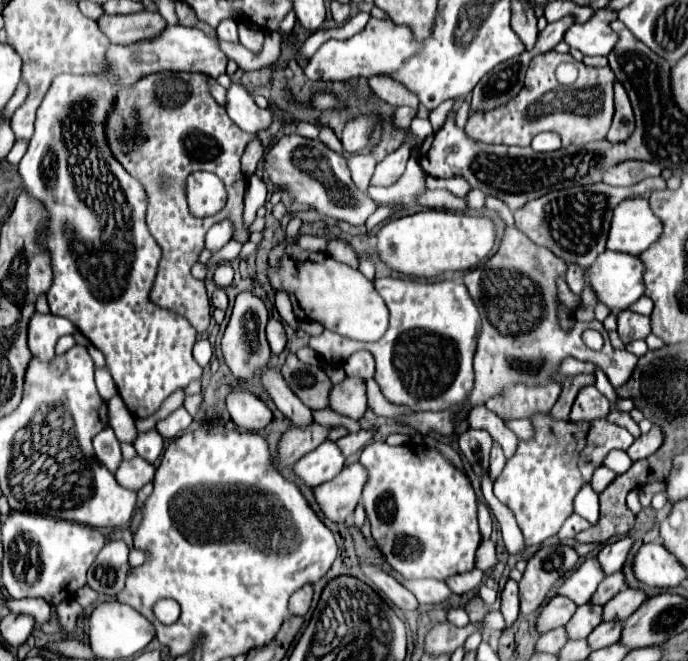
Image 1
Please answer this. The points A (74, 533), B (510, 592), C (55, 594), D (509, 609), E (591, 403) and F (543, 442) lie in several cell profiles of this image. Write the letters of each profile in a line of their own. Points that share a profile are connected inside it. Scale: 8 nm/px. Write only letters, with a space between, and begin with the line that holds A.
A C
B D
E
F

